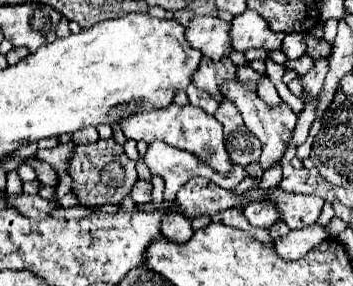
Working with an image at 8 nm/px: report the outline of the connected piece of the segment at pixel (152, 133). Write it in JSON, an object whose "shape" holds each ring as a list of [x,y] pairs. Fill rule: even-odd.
{"shape":[[[171,103],[169,107],[163,109],[155,109],[155,111],[141,111],[135,115],[129,115],[129,119],[121,119],[119,127],[123,131],[123,135],[127,139],[133,141],[145,141],[145,143],[153,143],[153,141],[163,141],[171,147],[183,149],[193,153],[195,157],[199,157],[203,163],[207,163],[209,167],[213,167],[219,173],[227,173],[231,169],[231,159],[225,151],[225,143],[223,143],[223,127],[219,121],[215,121],[211,115],[207,115],[205,111],[201,111],[199,107],[179,107],[175,103]]]}

